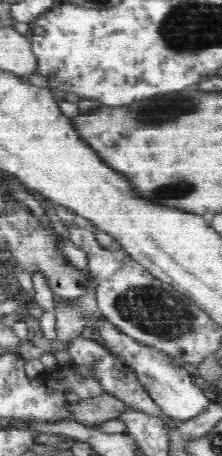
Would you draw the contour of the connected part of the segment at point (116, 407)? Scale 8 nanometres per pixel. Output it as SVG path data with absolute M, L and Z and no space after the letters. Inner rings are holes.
M103 393L99 398L84 398L71 404L73 410L73 422L87 426L95 426L100 423L117 419L118 415L125 410L130 410L127 404L111 397L107 393Z

